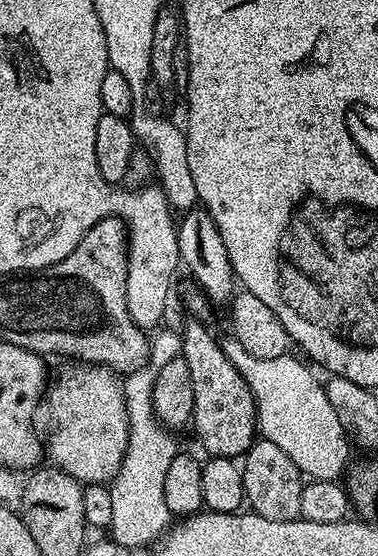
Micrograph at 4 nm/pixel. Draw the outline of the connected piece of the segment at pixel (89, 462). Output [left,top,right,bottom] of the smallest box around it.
[40,360,128,485]

